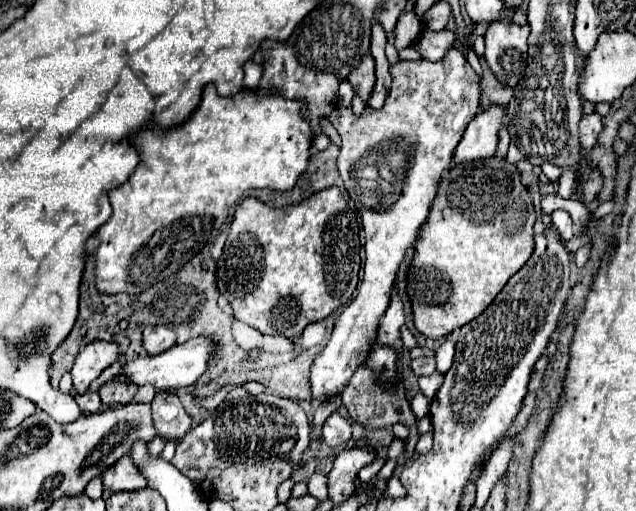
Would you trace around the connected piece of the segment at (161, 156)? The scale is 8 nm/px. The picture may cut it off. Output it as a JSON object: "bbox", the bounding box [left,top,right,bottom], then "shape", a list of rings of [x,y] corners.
{"bbox":[94,84,312,294],"shape":[[[208,84],[198,108],[184,124],[166,130],[138,132],[132,146],[136,148],[140,162],[130,180],[108,194],[112,216],[96,230],[96,236],[100,238],[100,246],[94,252],[98,292],[140,294],[156,284],[156,278],[158,282],[166,280],[190,262],[202,248],[210,246],[228,216],[228,208],[234,206],[246,190],[290,190],[308,166],[308,150],[312,142],[310,124],[302,120],[300,108],[302,102],[286,100],[278,94],[260,94],[258,90],[256,94],[242,90],[234,96],[220,98],[216,88]]]}

